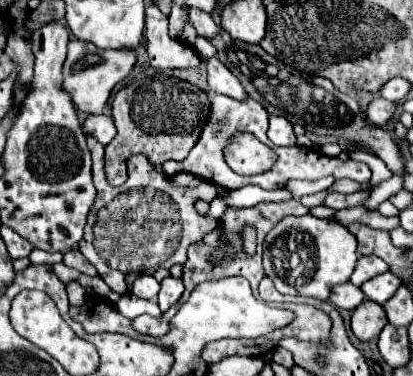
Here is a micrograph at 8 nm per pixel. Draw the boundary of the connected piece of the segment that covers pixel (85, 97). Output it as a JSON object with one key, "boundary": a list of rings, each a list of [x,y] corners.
{"boundary":[[[72,40],[68,44],[68,56],[62,66],[62,86],[72,98],[72,104],[78,108],[78,112],[102,114],[110,98],[110,90],[130,74],[134,62],[136,50],[100,50],[90,42]]]}

